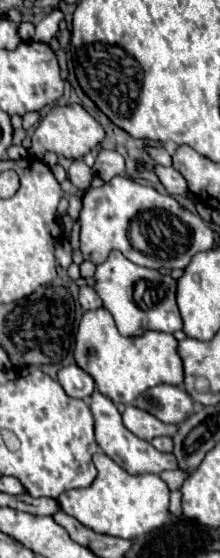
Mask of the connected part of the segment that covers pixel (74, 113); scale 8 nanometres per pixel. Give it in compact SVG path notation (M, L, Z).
M66 105L66 107L54 107L48 111L48 115L40 121L38 129L32 135L32 147L30 157L42 159L44 153L52 151L56 155L62 155L66 159L82 159L90 149L94 149L104 139L104 131L100 123L84 111L82 105Z

